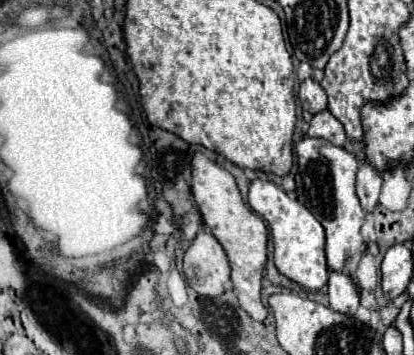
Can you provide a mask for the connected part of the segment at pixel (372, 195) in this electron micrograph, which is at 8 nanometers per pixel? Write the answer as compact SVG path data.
M364 163L358 171L358 179L356 179L356 193L358 199L362 203L362 209L366 213L374 213L376 205L378 205L378 195L382 189L382 177L378 171L374 171L368 163Z

